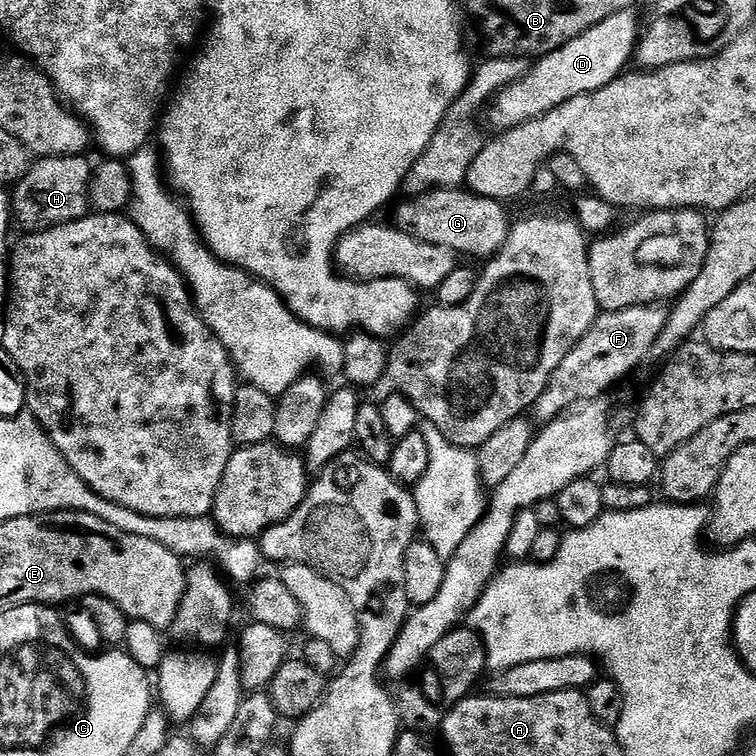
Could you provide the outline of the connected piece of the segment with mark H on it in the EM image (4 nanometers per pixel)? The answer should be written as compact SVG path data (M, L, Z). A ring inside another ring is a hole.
M45 156L37 159L11 193L12 214L15 223L28 228L24 230L29 233L45 232L47 228L57 228L59 224L69 224L89 215L88 191L90 190L93 165L87 164L86 161L84 156Z

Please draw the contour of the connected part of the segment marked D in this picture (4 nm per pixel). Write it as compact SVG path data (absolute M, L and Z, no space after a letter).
M635 11L614 14L606 18L606 22L598 22L598 26L574 38L574 42L566 42L566 46L539 57L533 63L536 65L532 64L520 79L502 89L487 105L486 115L496 127L495 131L508 132L519 124L546 115L550 110L562 106L562 102L570 102L570 98L602 90L602 86L618 79L629 67L627 64L633 63L636 54L642 31L641 21L640 24L636 21L636 15Z

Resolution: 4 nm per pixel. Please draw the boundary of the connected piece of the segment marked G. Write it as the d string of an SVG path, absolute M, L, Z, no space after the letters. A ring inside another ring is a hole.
M435 188L432 191L405 199L405 204L397 203L395 227L413 236L416 240L426 242L430 246L440 246L456 253L457 257L473 256L479 262L487 261L496 255L504 243L508 241L508 229L510 219L503 203L499 200L491 200L485 196L478 196L474 192L461 190L460 188Z

